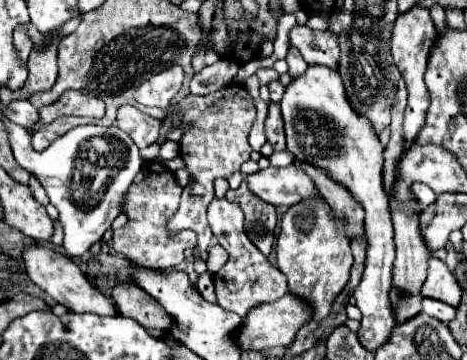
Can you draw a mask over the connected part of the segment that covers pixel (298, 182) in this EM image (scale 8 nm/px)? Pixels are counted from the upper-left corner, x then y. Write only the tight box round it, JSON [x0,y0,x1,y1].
[248,166,314,206]

